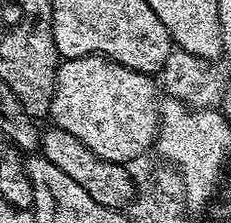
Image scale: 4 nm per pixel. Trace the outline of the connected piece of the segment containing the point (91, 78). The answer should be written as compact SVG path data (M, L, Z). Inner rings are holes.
M97 55L72 57L59 64L49 116L54 117L53 124L57 128L68 131L68 135L76 135L76 139L80 139L80 143L84 143L84 147L88 147L100 159L125 163L149 154L157 142L160 89L151 74L132 71L118 61L109 61Z

